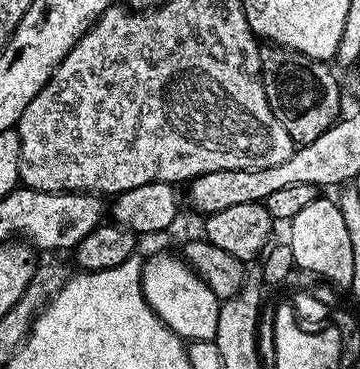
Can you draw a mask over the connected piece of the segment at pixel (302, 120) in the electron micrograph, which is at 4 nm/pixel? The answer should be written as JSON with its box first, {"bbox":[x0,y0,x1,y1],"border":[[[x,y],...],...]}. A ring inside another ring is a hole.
{"bbox":[262,48,344,145],"border":[[[262,48],[262,81],[268,106],[272,106],[276,122],[280,122],[284,130],[288,130],[295,145],[316,142],[316,138],[329,130],[343,111],[344,92],[340,87],[339,77],[338,80],[334,77],[335,69],[330,67],[327,61],[313,60],[290,48]]]}

